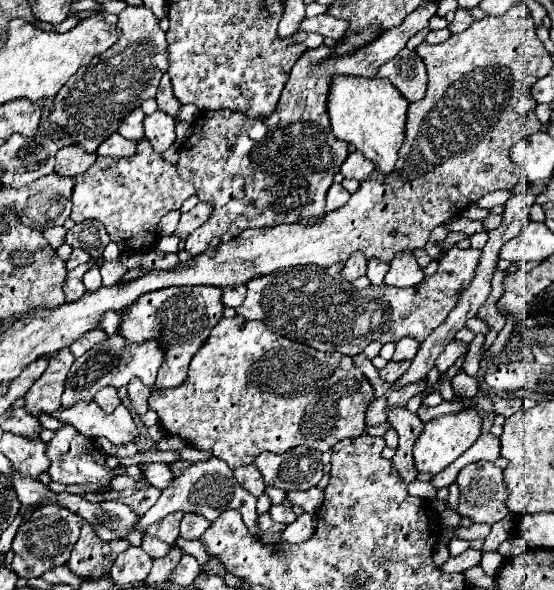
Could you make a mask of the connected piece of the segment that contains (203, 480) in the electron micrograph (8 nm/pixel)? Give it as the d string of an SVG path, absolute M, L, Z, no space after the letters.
M210 456L208 460L200 460L200 462L194 462L190 464L180 476L174 476L172 482L162 490L158 502L140 518L140 524L136 526L136 530L144 532L146 526L158 522L160 518L164 518L166 514L172 514L172 512L196 512L196 514L202 514L206 520L216 520L224 510L238 510L244 518L244 524L246 528L250 530L250 534L256 538L258 536L258 516L256 516L256 498L250 496L250 492L246 492L232 476L232 470L230 466L216 458L216 456Z

